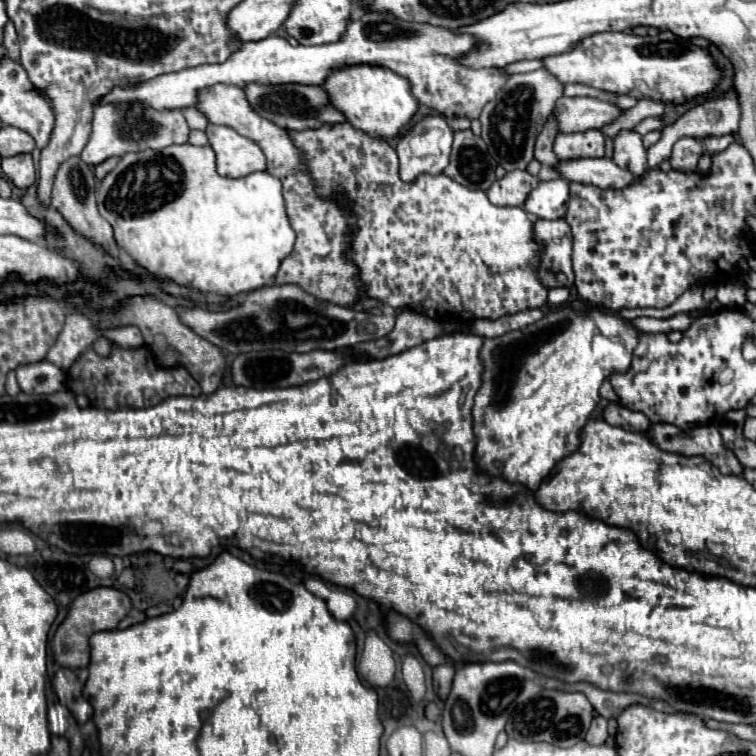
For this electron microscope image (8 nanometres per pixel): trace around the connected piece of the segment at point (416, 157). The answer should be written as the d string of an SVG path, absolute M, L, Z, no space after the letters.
M428 115L418 125L414 125L398 141L398 147L396 147L396 153L398 153L398 159L400 159L400 177L402 177L402 181L414 183L414 179L418 175L424 175L424 173L438 175L438 173L442 173L444 167L448 165L452 137L454 137L454 133L452 133L452 129L448 127L448 123L442 115Z

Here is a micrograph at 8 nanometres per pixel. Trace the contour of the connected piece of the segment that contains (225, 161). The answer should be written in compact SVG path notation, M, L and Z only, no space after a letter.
M208 125L208 141L216 153L218 173L224 177L246 177L254 171L266 171L266 157L262 149L238 135L226 125Z

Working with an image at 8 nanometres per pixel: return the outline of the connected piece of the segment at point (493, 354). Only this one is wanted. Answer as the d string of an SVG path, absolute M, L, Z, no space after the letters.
M556 307L544 319L520 331L484 339L480 355L484 365L482 387L474 399L474 461L478 471L536 491L542 477L546 479L560 459L578 449L580 429L600 401L600 385L612 373L630 369L636 345L638 331L626 319L604 315L598 309L576 311L570 307Z

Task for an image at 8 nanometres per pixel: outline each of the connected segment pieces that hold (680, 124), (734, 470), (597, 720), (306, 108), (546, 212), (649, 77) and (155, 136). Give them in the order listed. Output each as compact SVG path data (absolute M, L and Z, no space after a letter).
M730 91L726 93L724 97L718 97L718 99L710 99L690 111L686 111L678 121L674 121L672 125L664 127L662 131L662 139L652 145L648 149L648 167L658 167L662 161L666 161L670 157L670 151L672 151L672 145L680 139L680 137L694 137L694 139L702 139L702 137L708 137L708 135L728 135L728 133L734 133L738 131L738 121L740 121L740 107L738 107L738 97L736 97L736 91Z
M652 423L646 437L662 451L678 453L678 455L702 455L722 471L722 475L740 475L742 465L738 463L736 455L724 447L722 437L714 425L696 427L682 431L670 423Z
M594 717L592 719L592 725L590 725L590 731L586 733L586 743L590 745L602 745L608 737L608 731L606 731L606 719L604 717Z
M248 85L246 97L254 111L258 111L262 117L274 121L280 127L286 127L290 131L306 131L306 129L318 129L322 125L338 125L344 123L346 117L342 111L338 111L328 97L328 91L324 87L312 87L312 85Z
M542 181L534 187L524 203L524 209L540 219L560 219L568 209L568 181Z
M622 31L596 33L586 37L570 53L546 57L544 67L562 83L584 83L618 95L676 105L712 93L722 79L722 69L708 49L680 39L670 31L662 31L656 37L638 37Z
M132 103L124 107L112 107L112 105L100 105L94 109L92 117L92 133L88 143L82 149L80 159L88 165L98 165L104 159L130 151L144 151L144 149L164 149L174 143L186 143L188 141L190 127L180 111L154 111L144 107L142 103Z

